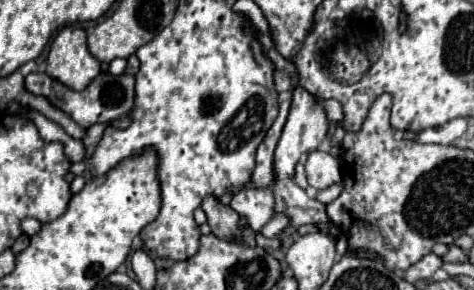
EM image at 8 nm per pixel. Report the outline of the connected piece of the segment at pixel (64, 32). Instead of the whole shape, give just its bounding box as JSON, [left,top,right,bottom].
[46,26,100,90]

